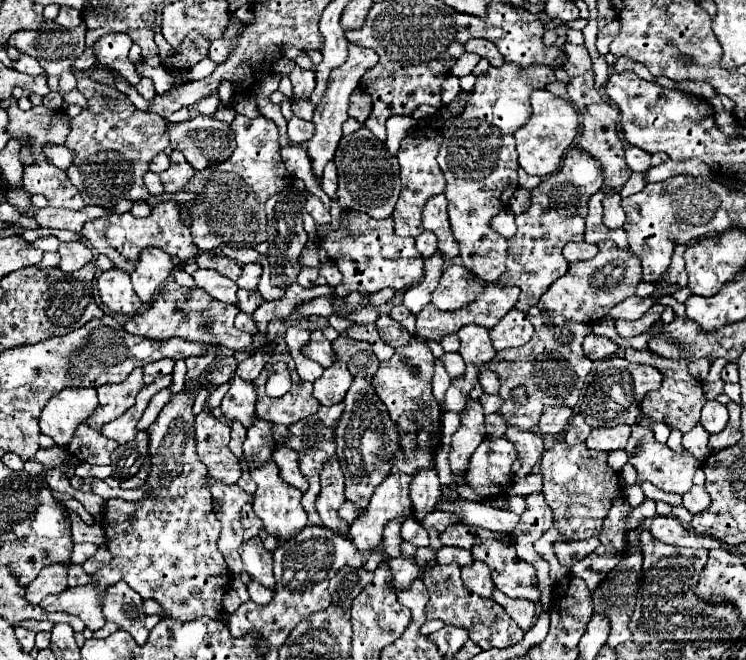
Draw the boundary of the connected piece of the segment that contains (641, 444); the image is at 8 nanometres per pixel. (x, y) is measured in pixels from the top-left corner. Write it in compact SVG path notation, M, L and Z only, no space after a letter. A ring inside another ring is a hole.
M638 423L632 425L632 435L630 435L628 443L626 443L626 453L628 453L628 461L632 465L636 465L638 481L650 481L658 489L678 493L678 495L684 495L686 491L690 491L692 477L694 477L696 469L700 467L700 463L692 455L688 455L688 453L676 455L672 449L668 449L668 445L658 443L654 439L654 433L652 433L650 427L642 427ZM658 479L664 479L664 481L658 481Z

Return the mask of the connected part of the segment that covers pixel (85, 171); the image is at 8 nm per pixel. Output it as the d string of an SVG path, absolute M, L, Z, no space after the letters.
M74 71L78 79L78 91L86 97L88 107L82 109L82 113L74 119L70 119L70 133L66 137L66 147L70 147L76 157L72 165L66 169L70 181L76 185L80 195L84 197L86 205L98 205L98 207L112 207L122 199L132 199L132 201L144 201L150 193L144 185L144 175L150 167L150 161L166 151L168 147L168 137L164 137L164 119L156 113L144 113L138 111L132 101L128 99L126 93L118 91L114 85L100 83L88 75L88 71Z

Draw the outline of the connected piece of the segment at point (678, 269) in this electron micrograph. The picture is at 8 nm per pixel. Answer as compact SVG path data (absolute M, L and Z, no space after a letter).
M678 245L674 249L674 255L672 255L672 263L668 267L668 273L666 273L666 281L660 281L656 285L656 289L664 289L664 287L670 287L670 285L678 285L678 287L686 287L686 271L684 271L684 251L686 251L686 245Z

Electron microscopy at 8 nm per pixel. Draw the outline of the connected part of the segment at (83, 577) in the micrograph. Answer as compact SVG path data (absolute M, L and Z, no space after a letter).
M70 565L68 567L68 587L88 585L88 583L92 583L92 577L80 565Z

